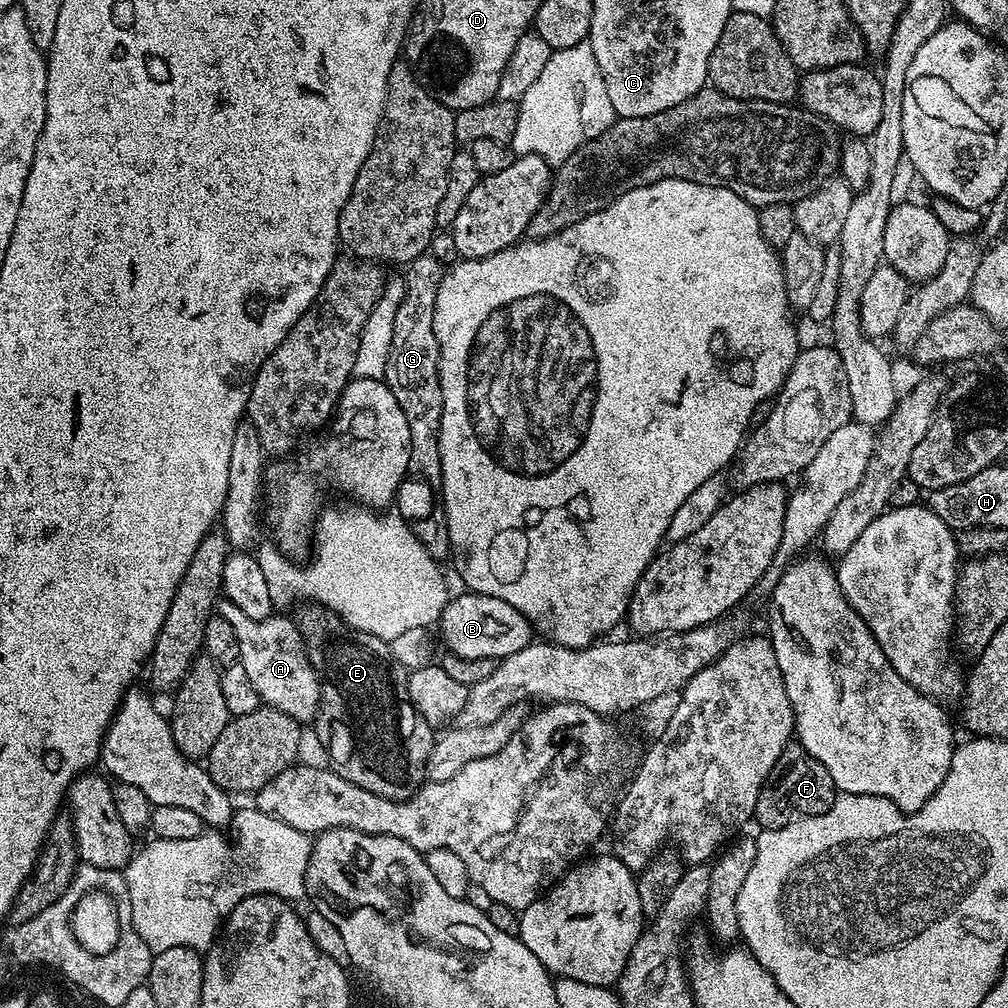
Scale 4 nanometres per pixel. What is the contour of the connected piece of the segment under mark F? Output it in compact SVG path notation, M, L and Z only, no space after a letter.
M793 742L782 750L778 762L774 762L774 770L770 770L758 794L754 820L760 823L761 829L765 829L781 828L805 816L821 816L830 810L837 795L830 770L826 770L826 766L822 766L822 762L811 756L799 742Z

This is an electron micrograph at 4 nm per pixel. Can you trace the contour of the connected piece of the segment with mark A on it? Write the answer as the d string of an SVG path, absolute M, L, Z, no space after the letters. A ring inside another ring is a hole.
M226 599L219 601L218 614L226 618L226 622L234 626L234 634L238 634L238 663L246 670L261 701L267 707L282 710L282 714L290 714L290 718L295 720L315 721L316 710L320 707L321 677L308 659L304 636L296 627L295 619L288 617L287 620L284 614L273 614L265 620L255 620L242 614L242 610L234 606L234 602Z

